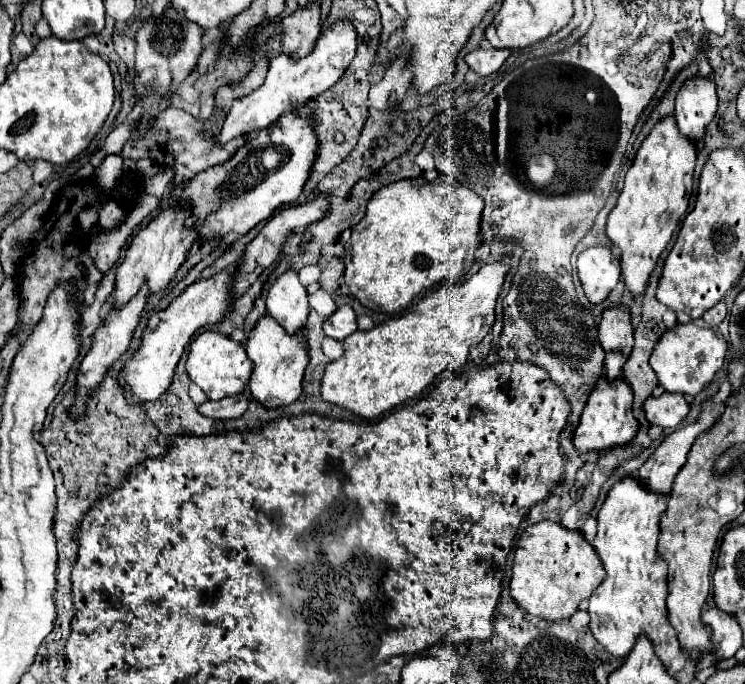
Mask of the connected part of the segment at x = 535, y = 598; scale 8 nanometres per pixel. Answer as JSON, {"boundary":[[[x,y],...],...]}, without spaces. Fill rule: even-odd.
{"boundary":[[[539,521],[527,527],[517,541],[509,587],[513,599],[527,613],[547,621],[559,621],[571,617],[577,605],[597,589],[601,579],[605,579],[601,559],[597,559],[597,551],[593,551],[581,531],[567,529],[557,521]]]}

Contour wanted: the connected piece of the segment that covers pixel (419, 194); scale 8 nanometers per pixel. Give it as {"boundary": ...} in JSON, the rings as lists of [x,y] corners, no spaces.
{"boundary":[[[403,179],[381,187],[369,201],[365,217],[353,227],[348,251],[343,258],[343,279],[351,293],[371,311],[401,313],[419,293],[431,289],[435,283],[445,279],[459,279],[469,271],[479,245],[479,223],[483,211],[483,199],[469,187],[459,185],[451,179],[437,179],[439,183],[415,183],[415,179]]]}

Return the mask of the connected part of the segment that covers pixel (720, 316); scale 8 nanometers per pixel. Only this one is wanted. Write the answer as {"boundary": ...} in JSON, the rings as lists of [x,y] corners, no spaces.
{"boundary":[[[719,301],[715,307],[705,311],[703,319],[705,319],[705,323],[709,323],[709,327],[717,327],[725,319],[725,301]]]}

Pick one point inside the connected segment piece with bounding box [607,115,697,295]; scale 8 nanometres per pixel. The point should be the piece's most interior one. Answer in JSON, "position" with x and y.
{"position":[657,188]}

